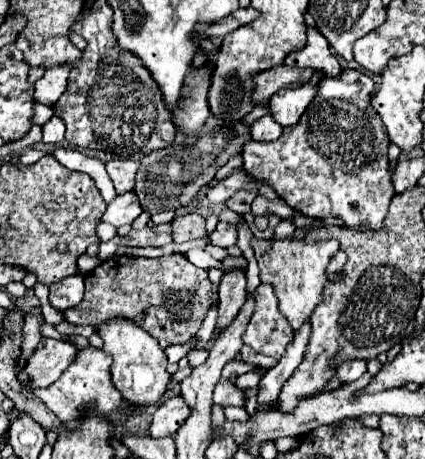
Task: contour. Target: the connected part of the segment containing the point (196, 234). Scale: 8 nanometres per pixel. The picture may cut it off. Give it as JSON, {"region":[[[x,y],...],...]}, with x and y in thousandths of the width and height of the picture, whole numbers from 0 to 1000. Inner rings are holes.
{"region":[[[464,464],[421,468],[407,481],[407,525],[435,529],[445,521],[473,521],[482,516],[482,481]]]}

